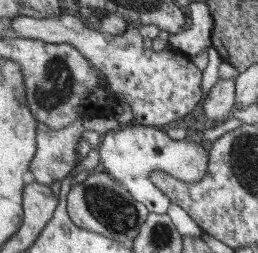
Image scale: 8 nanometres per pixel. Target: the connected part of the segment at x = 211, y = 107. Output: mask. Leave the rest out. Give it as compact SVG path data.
M218 79L203 100L203 112L208 118L207 124L222 123L232 116L237 107L235 95L235 80Z

